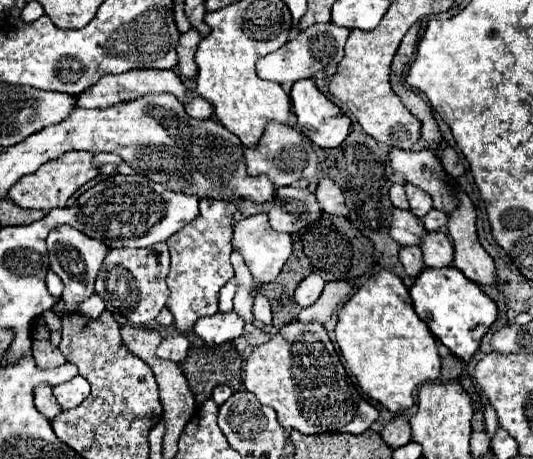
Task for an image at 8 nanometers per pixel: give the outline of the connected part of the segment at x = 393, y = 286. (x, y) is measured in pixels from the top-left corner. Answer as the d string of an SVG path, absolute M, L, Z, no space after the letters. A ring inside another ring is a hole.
M379 271L357 289L357 293L339 311L335 335L337 345L361 389L391 413L403 413L413 407L413 391L439 377L441 359L435 337L417 317L409 289L391 271Z

